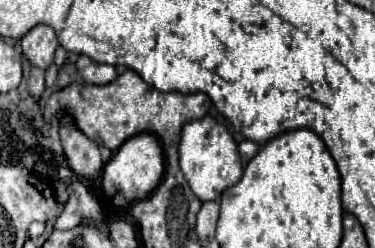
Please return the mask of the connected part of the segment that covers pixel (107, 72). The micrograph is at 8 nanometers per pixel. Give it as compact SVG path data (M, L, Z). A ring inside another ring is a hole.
M80 55L78 57L76 69L84 77L84 81L86 83L92 83L92 85L106 85L106 83L112 83L118 77L116 75L116 69L112 65L92 63L86 55Z

